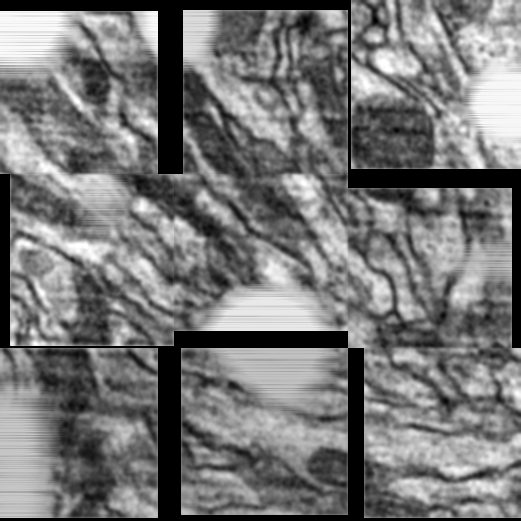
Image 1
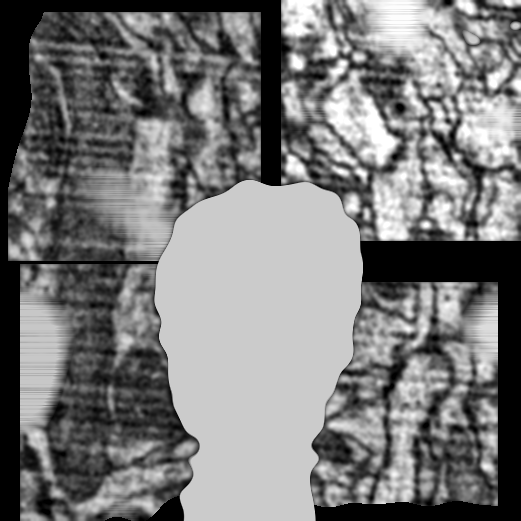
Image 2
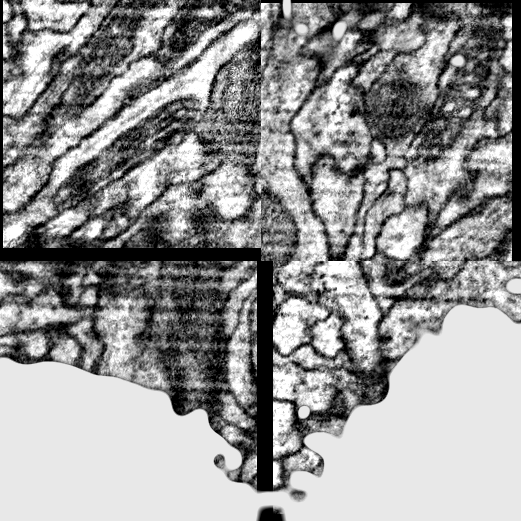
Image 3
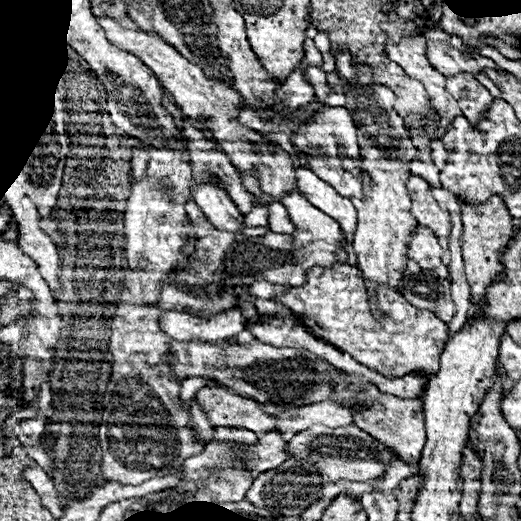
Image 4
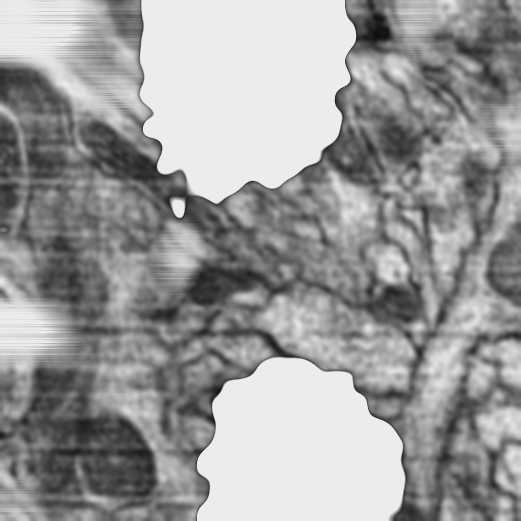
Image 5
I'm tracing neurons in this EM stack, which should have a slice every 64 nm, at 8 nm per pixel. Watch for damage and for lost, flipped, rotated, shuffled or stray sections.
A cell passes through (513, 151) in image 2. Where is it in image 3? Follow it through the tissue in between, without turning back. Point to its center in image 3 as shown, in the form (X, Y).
(332, 123)

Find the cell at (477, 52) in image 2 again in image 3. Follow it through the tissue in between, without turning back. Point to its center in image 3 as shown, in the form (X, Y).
(369, 72)

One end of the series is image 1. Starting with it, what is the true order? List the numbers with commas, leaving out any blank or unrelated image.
1, 3, 5, 4, 2

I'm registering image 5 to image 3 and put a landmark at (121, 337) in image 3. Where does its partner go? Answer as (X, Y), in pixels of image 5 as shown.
(144, 360)

